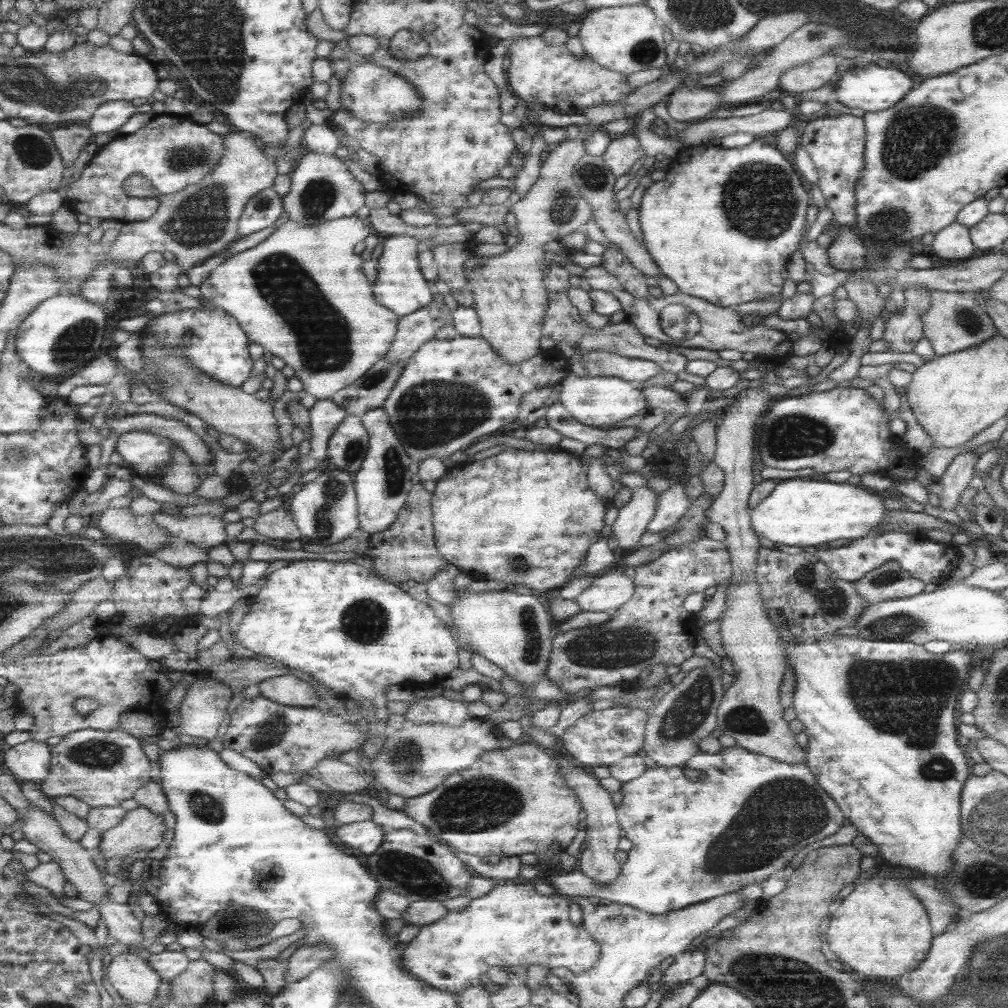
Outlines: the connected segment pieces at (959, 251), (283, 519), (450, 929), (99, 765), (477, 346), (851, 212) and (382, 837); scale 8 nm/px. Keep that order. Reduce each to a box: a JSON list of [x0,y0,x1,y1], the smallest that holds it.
[[929,221,976,260],[254,505,303,542],[404,875,601,997],[41,729,156,808],[384,335,570,462],[799,113,865,230],[337,819,387,856]]

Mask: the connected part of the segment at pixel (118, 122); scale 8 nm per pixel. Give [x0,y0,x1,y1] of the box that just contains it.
[89,101,138,134]

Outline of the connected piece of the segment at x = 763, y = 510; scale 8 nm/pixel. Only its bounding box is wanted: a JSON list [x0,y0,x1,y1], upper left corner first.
[749,478,890,546]

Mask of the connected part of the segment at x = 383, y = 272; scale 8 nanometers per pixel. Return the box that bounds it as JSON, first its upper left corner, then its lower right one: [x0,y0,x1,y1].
[375,235,434,316]

